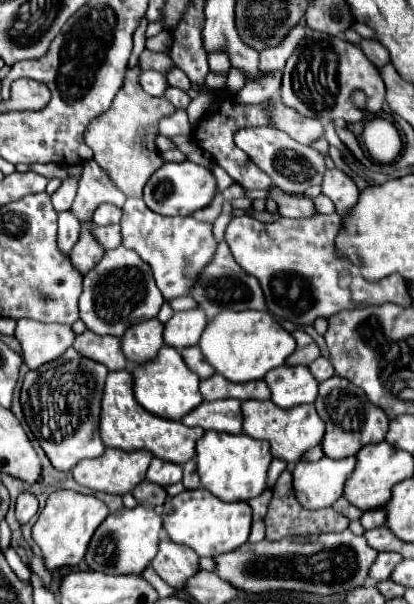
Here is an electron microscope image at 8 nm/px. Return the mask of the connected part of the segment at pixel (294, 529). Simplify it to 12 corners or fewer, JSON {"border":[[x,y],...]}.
{"border":[[291,471],[273,487],[267,539],[345,531],[333,509],[309,511],[293,491]]}

